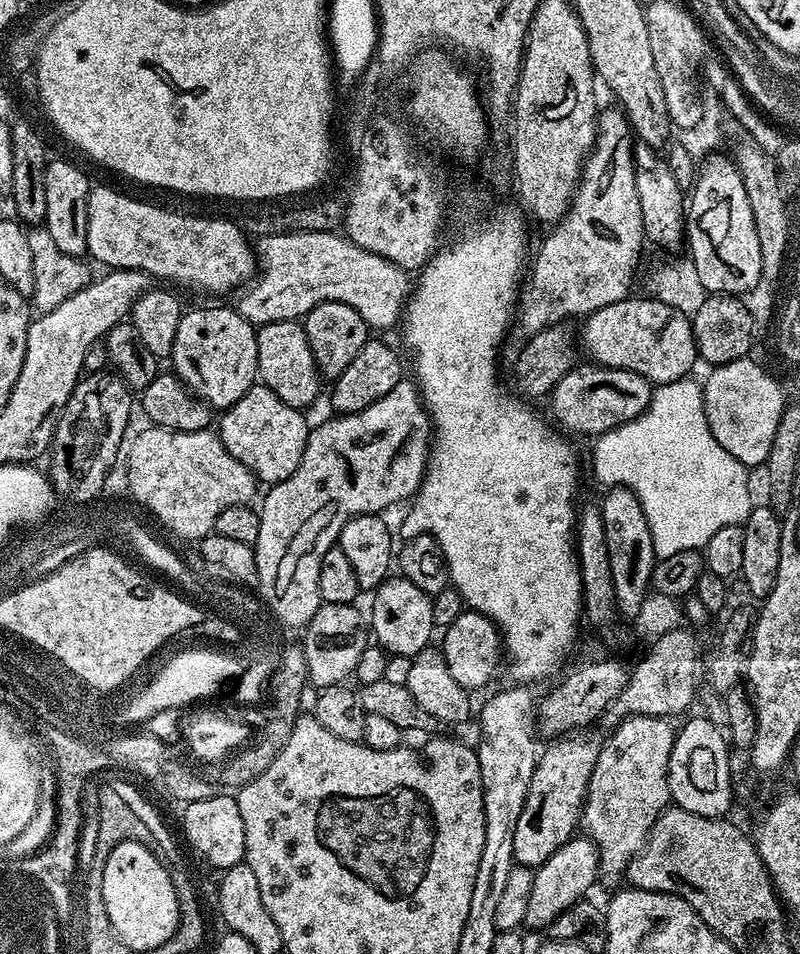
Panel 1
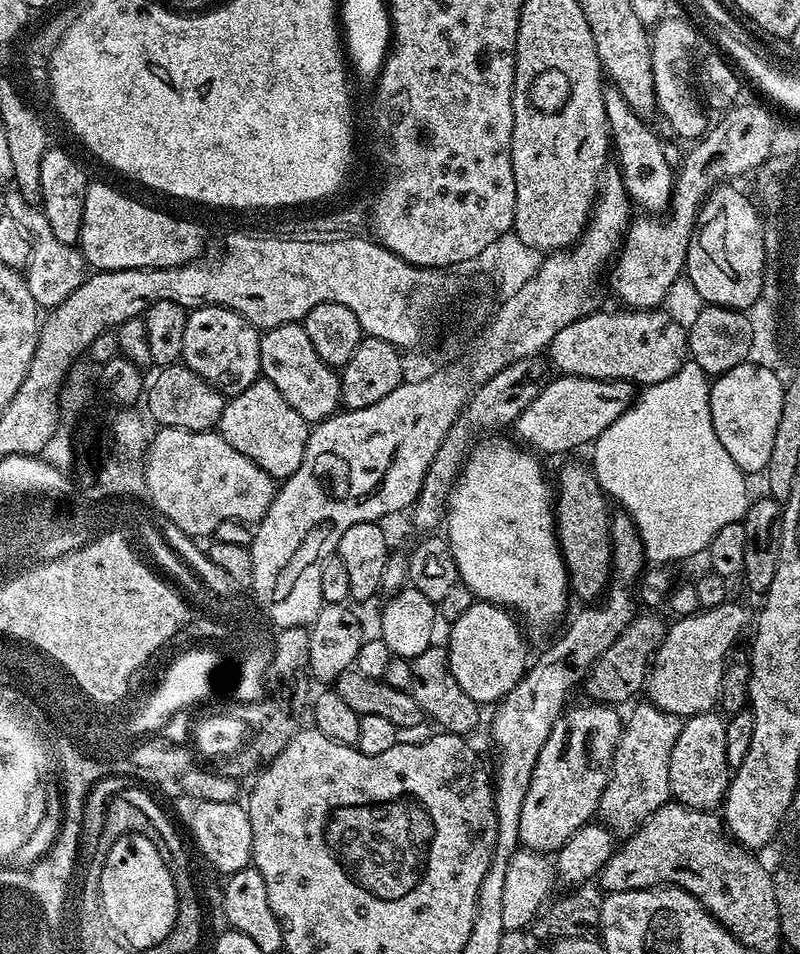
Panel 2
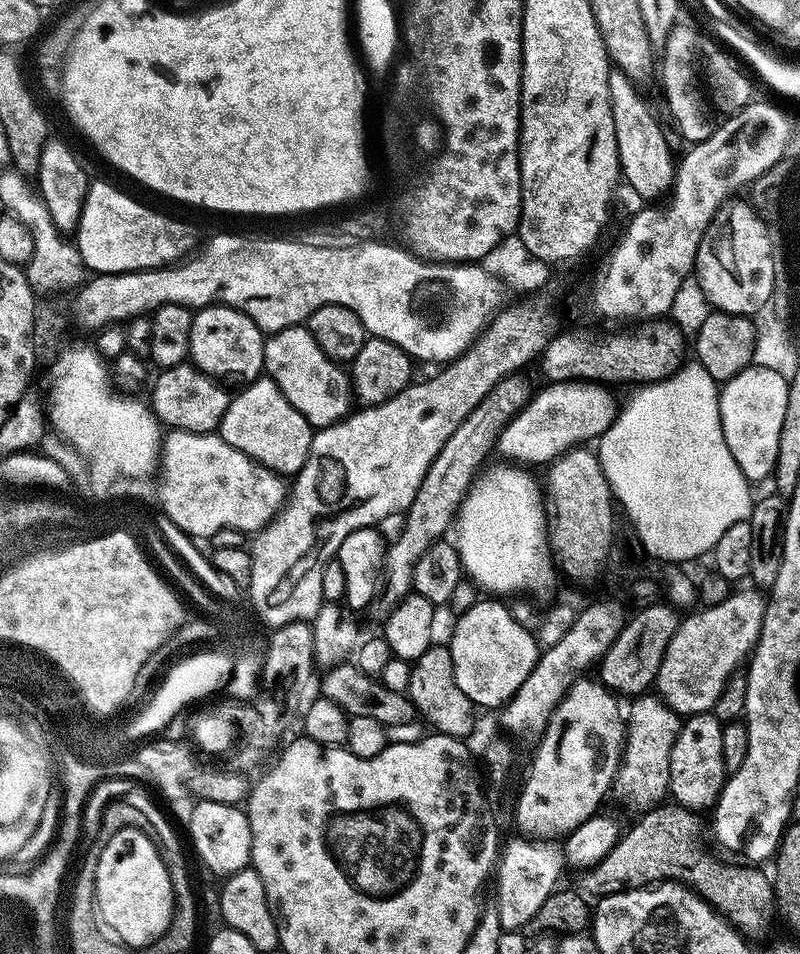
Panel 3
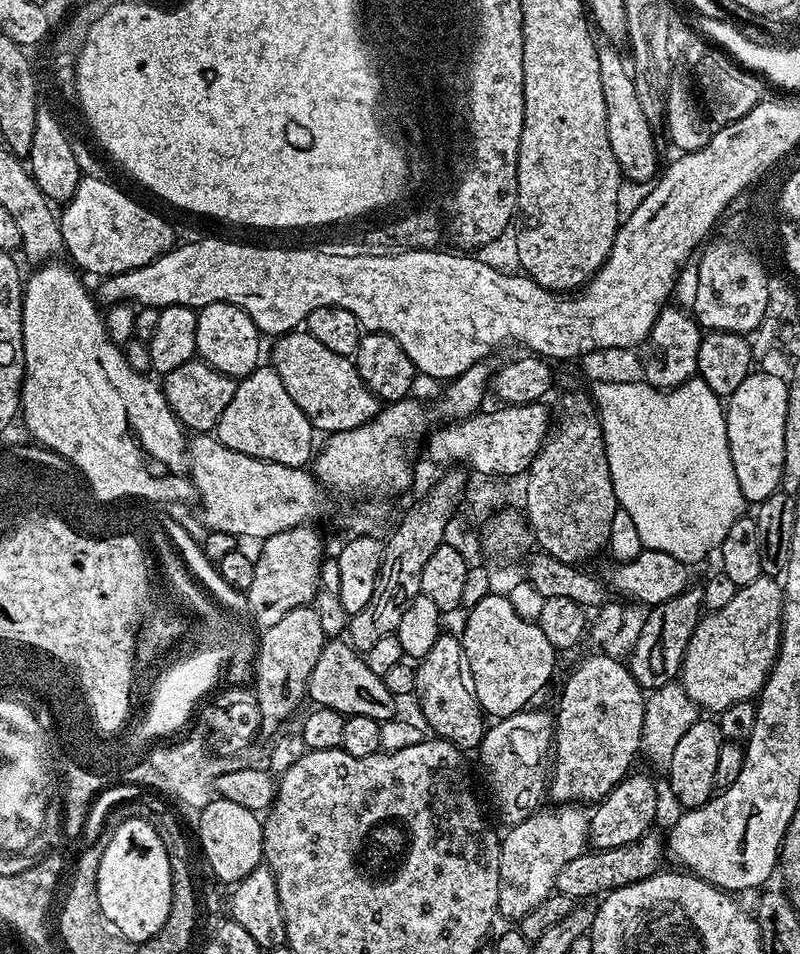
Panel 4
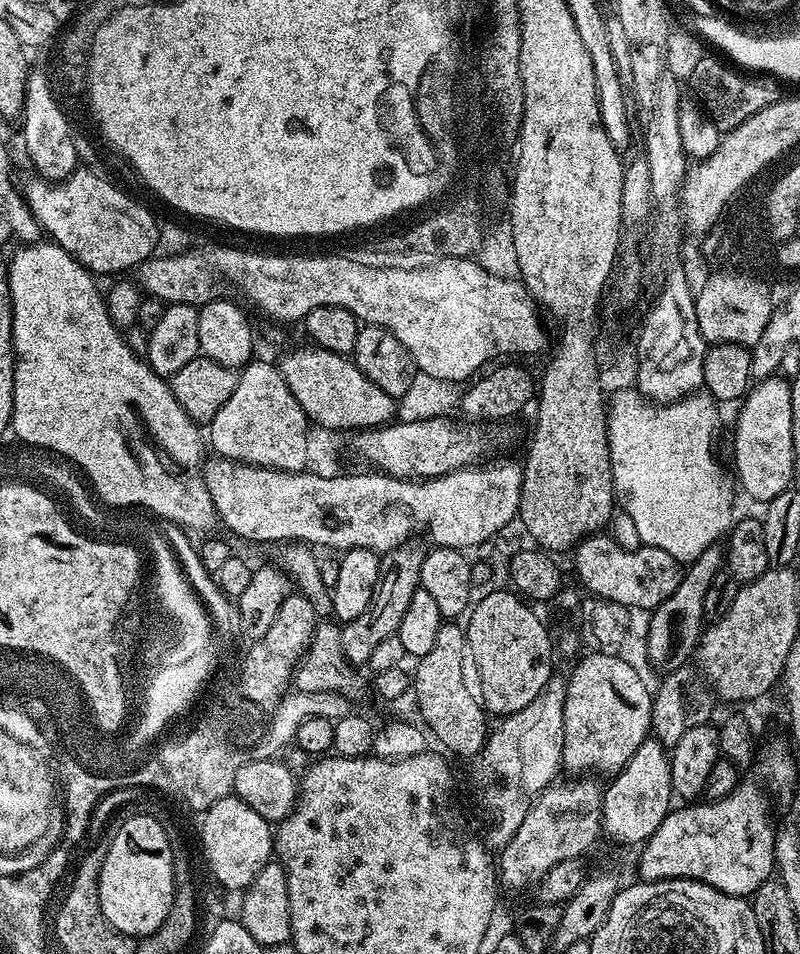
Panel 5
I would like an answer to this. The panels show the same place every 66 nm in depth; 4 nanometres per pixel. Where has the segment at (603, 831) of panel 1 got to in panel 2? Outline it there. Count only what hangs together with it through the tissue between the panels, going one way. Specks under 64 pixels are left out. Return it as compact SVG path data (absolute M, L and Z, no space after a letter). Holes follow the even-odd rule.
M649 702L633 710L622 724L620 740L616 743L612 772L608 775L600 798L599 823L613 837L627 838L672 796L670 786L670 754L678 742L681 717L666 713Z

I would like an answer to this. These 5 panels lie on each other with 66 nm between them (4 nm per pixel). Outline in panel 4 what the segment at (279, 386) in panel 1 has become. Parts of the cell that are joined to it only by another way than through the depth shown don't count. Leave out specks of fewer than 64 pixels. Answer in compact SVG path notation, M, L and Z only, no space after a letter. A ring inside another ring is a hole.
M293 330L275 337L271 344L270 367L282 378L282 386L317 433L354 430L380 412L382 402L364 385L355 363L347 356L334 354L334 350L326 350L307 330Z

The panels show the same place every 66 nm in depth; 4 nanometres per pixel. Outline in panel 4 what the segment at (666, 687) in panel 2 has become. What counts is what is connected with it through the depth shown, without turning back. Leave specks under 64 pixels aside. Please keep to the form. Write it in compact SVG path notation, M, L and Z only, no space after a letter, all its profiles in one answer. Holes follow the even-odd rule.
M766 575L737 589L733 601L714 613L705 613L687 644L681 679L697 707L724 712L734 702L755 699L780 652L784 592L781 583Z

